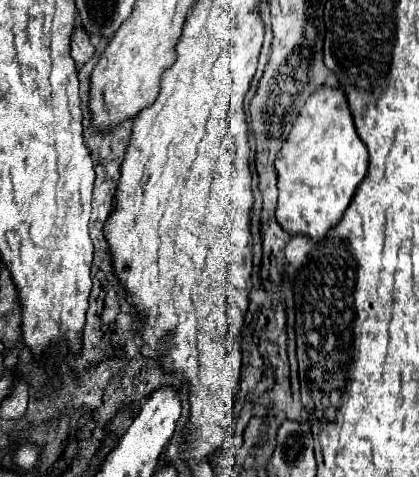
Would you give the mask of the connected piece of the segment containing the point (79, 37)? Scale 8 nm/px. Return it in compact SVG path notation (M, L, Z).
M75 25L73 35L71 35L71 57L75 59L77 67L83 67L83 63L87 63L95 53L95 47L87 35L87 31L83 29L83 25Z

